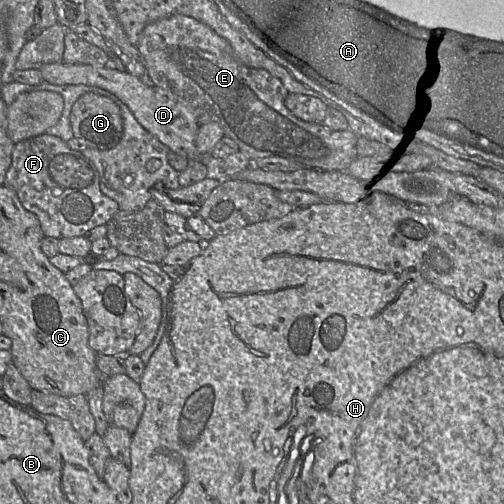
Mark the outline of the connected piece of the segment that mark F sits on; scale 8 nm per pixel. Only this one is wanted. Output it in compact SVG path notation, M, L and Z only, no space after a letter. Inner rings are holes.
M48 133L15 143L6 181L16 191L23 207L37 216L46 237L83 236L97 226L106 225L119 210L117 202L101 192L95 165L81 152L70 149L62 139Z

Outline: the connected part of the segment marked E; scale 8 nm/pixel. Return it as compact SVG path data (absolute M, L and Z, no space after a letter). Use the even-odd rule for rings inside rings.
M173 14L155 22L149 23L141 32L139 40L136 44L136 48L141 53L141 56L145 63L146 77L144 80L146 80L149 84L153 86L157 86L167 92L170 92L178 100L186 104L186 106L194 115L198 125L201 126L209 122L219 123L224 130L225 136L231 138L238 146L239 151L242 152L246 157L248 157L251 162L264 157L283 157L294 160L304 165L305 168L322 170L347 170L351 163L358 156L358 135L356 135L350 129L344 131L335 131L324 126L322 123L306 122L297 118L285 106L285 99L289 92L278 78L272 76L268 71L264 69L249 68L241 64L239 61L237 61L233 50L223 38L218 36L211 28L209 28L205 24L191 17L180 14Z

